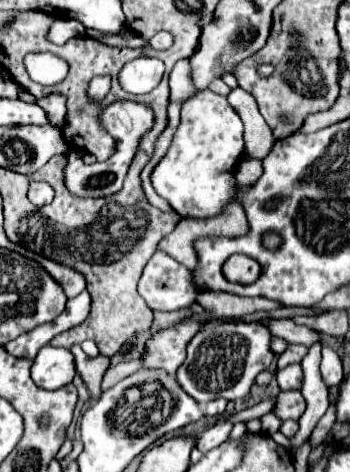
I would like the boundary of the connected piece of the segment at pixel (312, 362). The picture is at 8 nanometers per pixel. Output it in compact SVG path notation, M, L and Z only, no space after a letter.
M315 343L309 348L307 356L301 362L301 366L303 366L301 392L305 396L305 400L307 400L307 410L299 418L299 430L297 430L295 438L291 440L293 448L303 444L311 436L315 424L319 422L319 418L325 414L325 410L329 406L329 402L327 402L327 386L321 380L320 362L321 344Z

